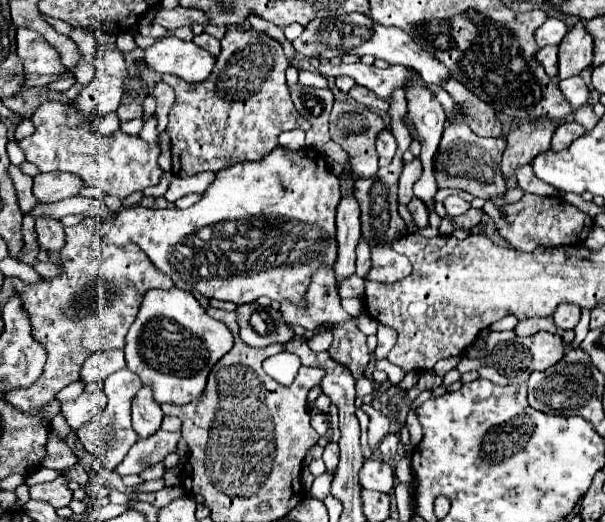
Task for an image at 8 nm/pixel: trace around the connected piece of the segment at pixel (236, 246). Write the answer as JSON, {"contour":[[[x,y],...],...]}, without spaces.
{"contour":[[[277,147],[261,161],[243,161],[217,173],[215,181],[189,209],[147,209],[135,205],[119,211],[115,221],[103,223],[99,234],[115,245],[137,243],[155,267],[173,279],[177,289],[199,291],[205,297],[231,301],[235,305],[253,303],[261,295],[273,301],[289,299],[299,303],[313,273],[321,269],[321,265],[333,269],[333,261],[337,261],[335,209],[339,199],[339,179],[329,171],[319,151],[309,147],[301,151]]]}

